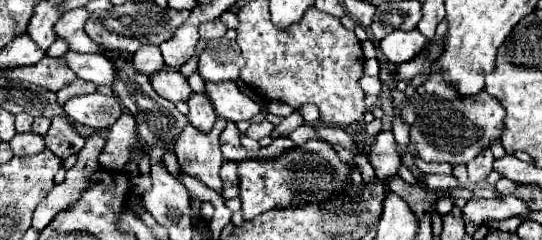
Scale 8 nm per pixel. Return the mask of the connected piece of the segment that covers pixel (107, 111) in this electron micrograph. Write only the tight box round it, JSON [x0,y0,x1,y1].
[64,91,122,129]

